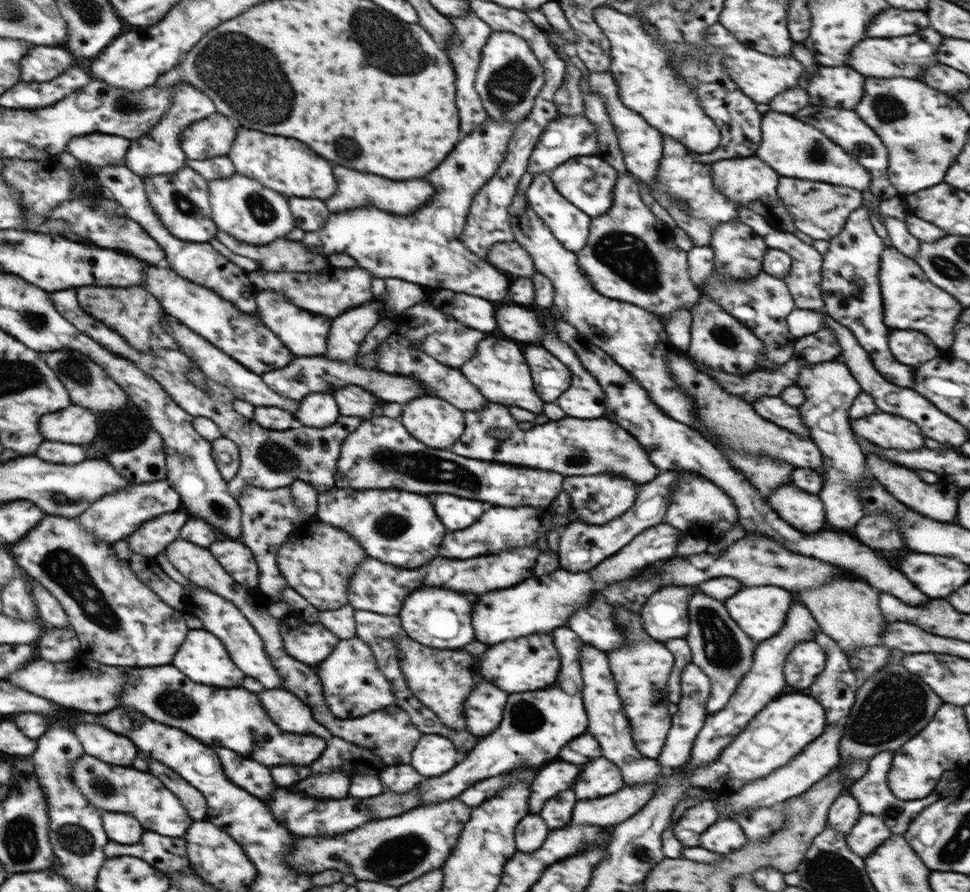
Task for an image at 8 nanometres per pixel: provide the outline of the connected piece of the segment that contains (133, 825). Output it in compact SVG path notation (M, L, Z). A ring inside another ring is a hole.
M103 812L103 824L108 824L107 836L110 836L110 842L119 844L136 844L144 828L140 822L134 820L134 816L121 812Z

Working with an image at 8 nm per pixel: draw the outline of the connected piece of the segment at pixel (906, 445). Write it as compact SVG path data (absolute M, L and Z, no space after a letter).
M878 412L856 420L854 432L860 432L864 438L882 448L894 448L904 452L924 448L924 436L920 428L910 420L902 416L892 416L888 412Z

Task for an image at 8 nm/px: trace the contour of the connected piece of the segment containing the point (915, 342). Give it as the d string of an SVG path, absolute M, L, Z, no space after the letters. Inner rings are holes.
M894 330L890 334L890 350L896 360L908 366L924 364L938 356L938 350L932 340L926 334L914 330Z

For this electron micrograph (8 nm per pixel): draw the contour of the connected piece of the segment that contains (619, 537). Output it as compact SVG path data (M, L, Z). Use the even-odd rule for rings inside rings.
M666 471L658 478L654 478L652 482L642 484L632 508L604 526L588 526L588 523L579 521L567 525L568 528L563 528L564 532L560 536L560 566L570 572L586 572L586 570L594 568L596 564L600 564L604 558L608 558L608 556L616 554L620 548L624 548L636 534L660 524L666 514L668 492L670 492L670 486L674 484L674 480L676 480L676 472Z

